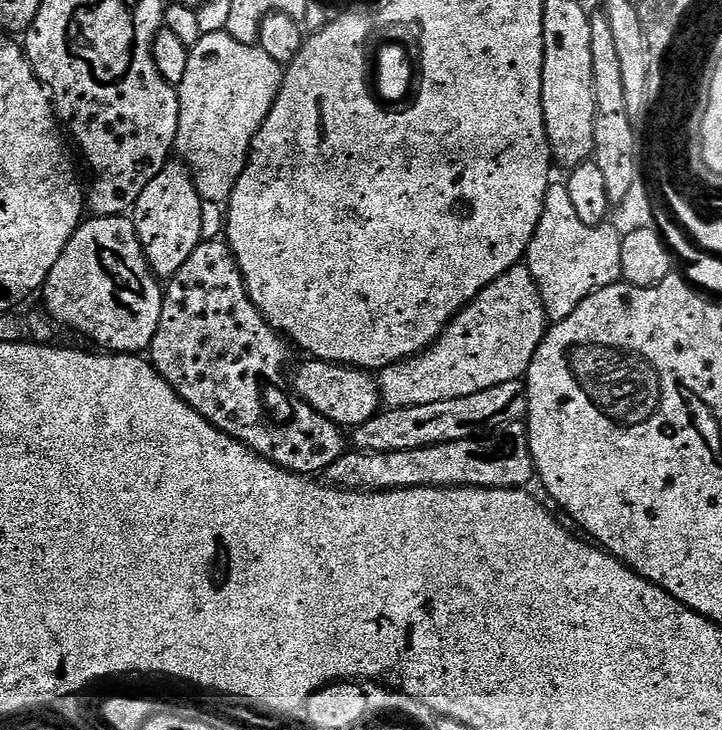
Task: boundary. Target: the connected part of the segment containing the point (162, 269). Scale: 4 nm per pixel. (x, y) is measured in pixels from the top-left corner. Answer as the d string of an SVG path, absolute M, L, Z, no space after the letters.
M176 158L169 159L146 190L142 190L130 219L136 226L148 265L157 277L171 278L178 274L178 270L186 266L186 258L190 258L200 241L205 239L204 208L206 204L200 199L191 168Z

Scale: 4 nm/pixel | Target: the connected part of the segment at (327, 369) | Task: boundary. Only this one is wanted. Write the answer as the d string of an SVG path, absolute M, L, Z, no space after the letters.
M315 358L305 361L296 372L295 395L330 422L340 425L344 430L355 430L362 422L370 422L370 418L374 418L377 412L381 411L380 386L371 371Z

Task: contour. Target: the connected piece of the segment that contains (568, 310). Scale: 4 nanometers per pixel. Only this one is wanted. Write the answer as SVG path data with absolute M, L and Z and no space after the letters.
M567 183L548 185L538 230L526 253L526 263L544 303L549 321L570 318L590 294L622 280L622 232L605 222L586 226L574 210Z

